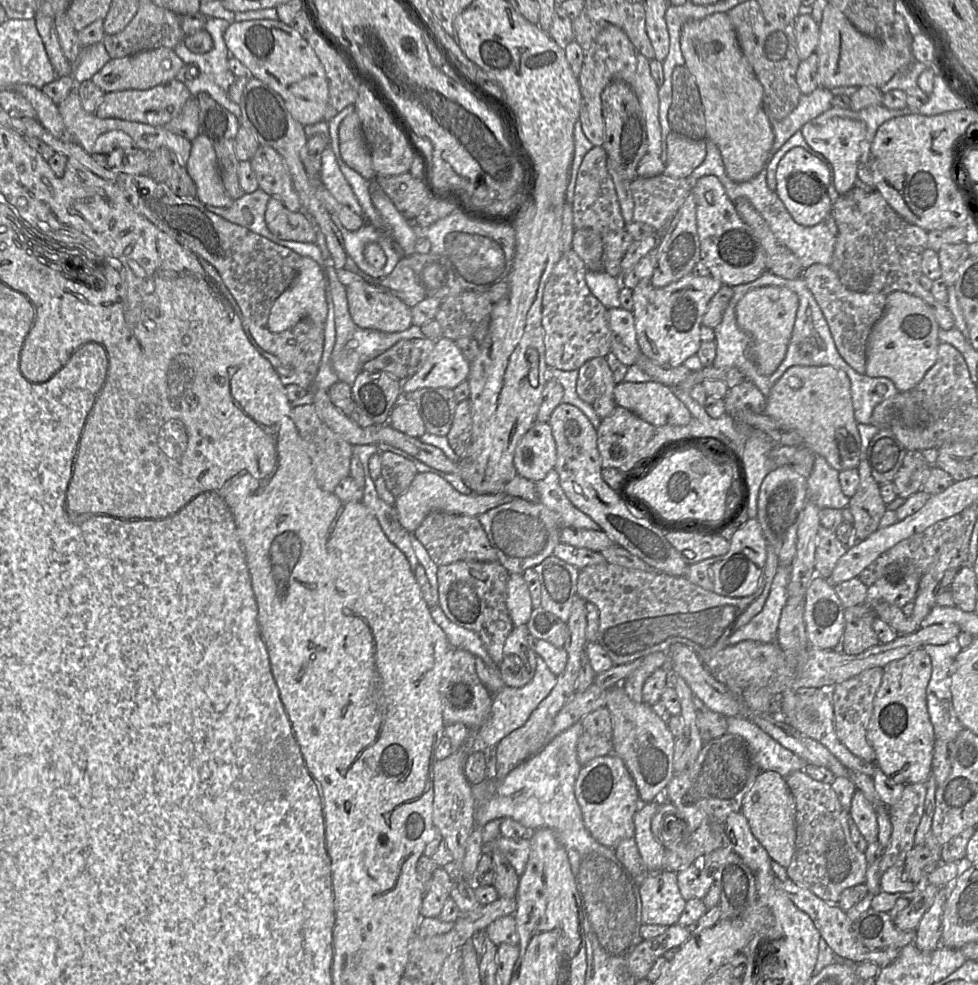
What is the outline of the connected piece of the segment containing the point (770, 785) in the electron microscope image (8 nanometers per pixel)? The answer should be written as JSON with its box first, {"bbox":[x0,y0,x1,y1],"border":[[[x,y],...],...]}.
{"bbox":[740,771,796,867],"border":[[[762,771],[745,795],[740,811],[747,818],[752,833],[770,858],[780,866],[788,867],[795,852],[796,805],[785,777],[777,772]]]}

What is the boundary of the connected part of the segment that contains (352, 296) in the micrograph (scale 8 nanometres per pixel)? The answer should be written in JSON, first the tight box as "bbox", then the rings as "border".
{"bbox":[345,284,411,333],"border":[[[349,284],[345,292],[349,315],[359,328],[392,333],[411,327],[411,307],[396,296],[369,284]]]}

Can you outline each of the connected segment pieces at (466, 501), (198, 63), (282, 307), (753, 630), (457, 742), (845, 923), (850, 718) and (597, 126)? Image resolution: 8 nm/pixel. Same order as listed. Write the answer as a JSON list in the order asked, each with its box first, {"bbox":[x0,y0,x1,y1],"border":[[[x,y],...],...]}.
[{"bbox":[394,472,519,533],"border":[[[425,472],[418,473],[406,492],[396,497],[394,507],[402,527],[412,533],[431,512],[441,511],[455,515],[478,517],[490,509],[512,501],[514,498],[519,497],[513,497],[504,492],[495,494],[462,494],[440,475],[432,472]]]},{"bbox":[173,19,241,120],"border":[[[207,19],[205,31],[210,34],[214,41],[213,49],[210,52],[204,54],[195,54],[188,50],[183,43],[180,43],[173,49],[175,54],[179,56],[179,58],[185,64],[185,67],[183,70],[181,70],[176,80],[183,82],[193,96],[197,95],[198,93],[209,95],[214,101],[240,120],[241,109],[238,104],[234,103],[230,99],[228,93],[230,86],[237,79],[229,68],[228,60],[231,58],[231,55],[224,41],[224,33],[230,24],[230,22],[223,19]]]},{"bbox":[268,257,328,333],"border":[[[301,257],[296,277],[272,306],[268,321],[269,330],[274,333],[283,332],[306,316],[316,323],[326,322],[328,316],[326,292],[327,280],[322,267],[309,257]]]},{"bbox":[727,565,791,645],"border":[[[791,565],[779,566],[763,609],[746,625],[733,632],[727,639],[728,645],[741,641],[760,643],[774,642],[783,607],[788,599]]]},{"bbox":[443,657,557,757],"border":[[[537,657],[537,667],[532,680],[519,688],[504,687],[496,694],[493,694],[493,699],[491,703],[491,710],[486,721],[475,730],[475,732],[470,732],[470,729],[463,724],[451,724],[445,725],[443,730],[443,735],[451,740],[452,749],[455,751],[459,747],[461,750],[465,751],[466,757],[472,752],[485,752],[492,751],[492,749],[507,735],[509,735],[514,730],[522,727],[530,717],[531,713],[537,708],[537,706],[549,695],[551,690],[557,683],[557,676],[552,673],[545,661],[541,657]]]},{"bbox":[775,879,900,967],"border":[[[776,879],[775,886],[783,890],[793,903],[803,912],[807,913],[812,919],[815,927],[820,932],[821,938],[833,950],[837,959],[853,961],[855,963],[870,962],[880,967],[885,967],[893,963],[900,955],[900,949],[882,948],[868,949],[865,948],[855,937],[852,929],[852,923],[865,911],[871,909],[871,894],[868,894],[863,900],[850,908],[849,911],[843,911],[838,905],[829,904],[816,896],[808,889],[799,887],[792,880]]]},{"bbox":[830,668,882,763],"border":[[[871,668],[830,688],[833,725],[838,739],[853,755],[870,763],[876,762],[876,753],[868,742],[866,734],[882,676],[882,668]]]},{"bbox":[578,25,663,161],"border":[[[611,25],[603,29],[584,50],[584,59],[578,75],[581,92],[579,122],[586,138],[594,147],[603,147],[605,124],[602,116],[601,94],[613,80],[628,84],[635,92],[644,114],[648,139],[648,152],[654,159],[663,161],[661,126],[659,123],[659,85],[650,72],[650,60],[640,54],[632,45],[625,32]]]}]

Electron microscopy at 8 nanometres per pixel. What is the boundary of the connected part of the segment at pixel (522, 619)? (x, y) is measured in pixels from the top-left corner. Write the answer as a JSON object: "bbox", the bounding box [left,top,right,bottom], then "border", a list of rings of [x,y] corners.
{"bbox":[506,574,534,627],"border":[[[510,574],[506,605],[515,627],[527,623],[534,606],[528,586],[520,574]]]}

